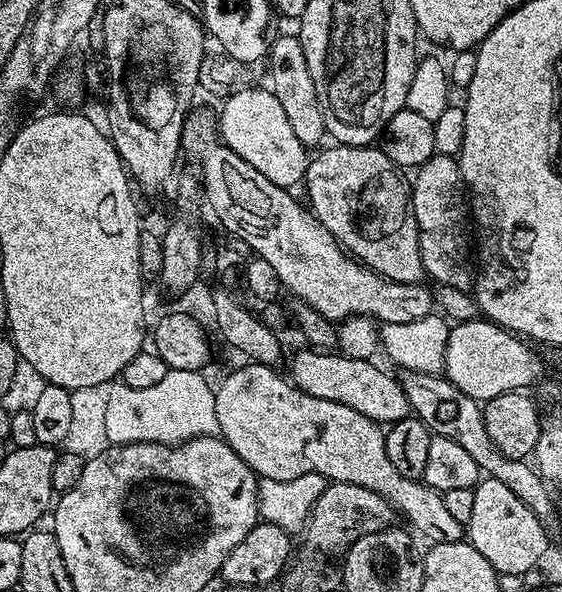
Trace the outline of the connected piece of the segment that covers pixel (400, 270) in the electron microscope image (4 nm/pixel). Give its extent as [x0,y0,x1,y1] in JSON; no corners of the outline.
[304,144,425,284]

